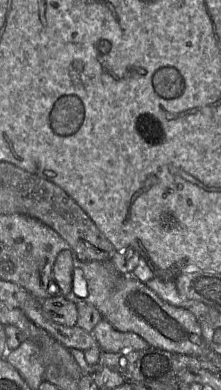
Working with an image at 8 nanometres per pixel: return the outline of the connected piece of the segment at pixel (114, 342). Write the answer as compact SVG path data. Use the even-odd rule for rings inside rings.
M104 318L91 333L103 352L117 353L127 350L144 350L150 347L141 336L132 332L118 331Z

